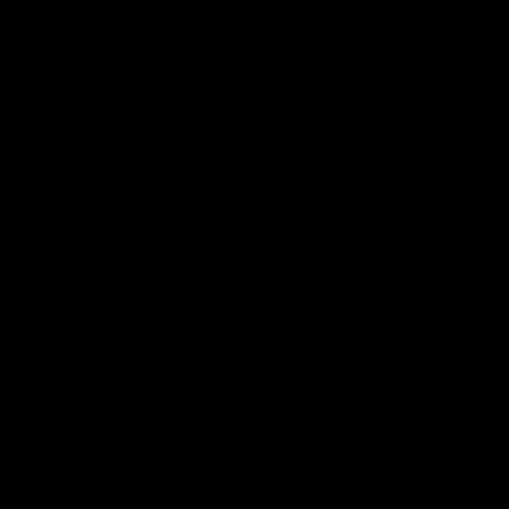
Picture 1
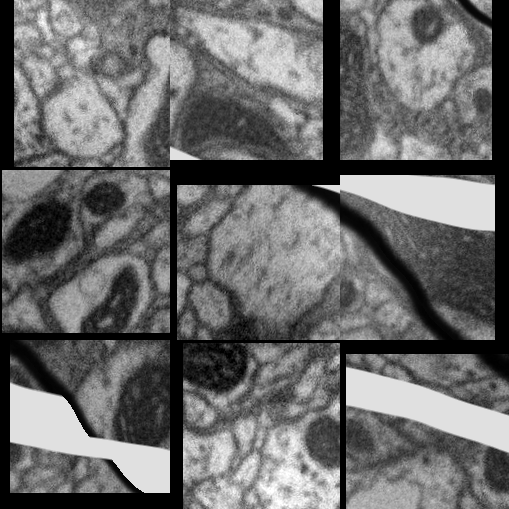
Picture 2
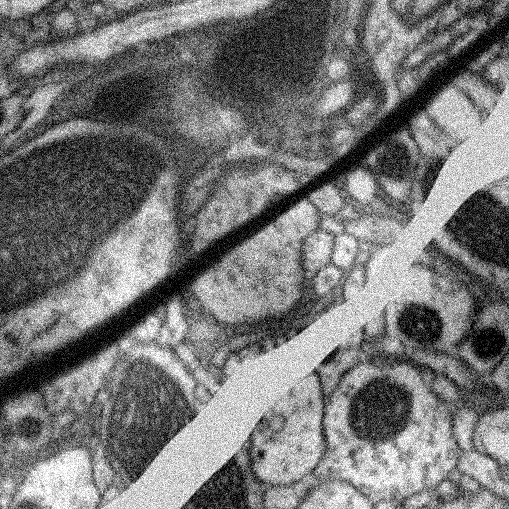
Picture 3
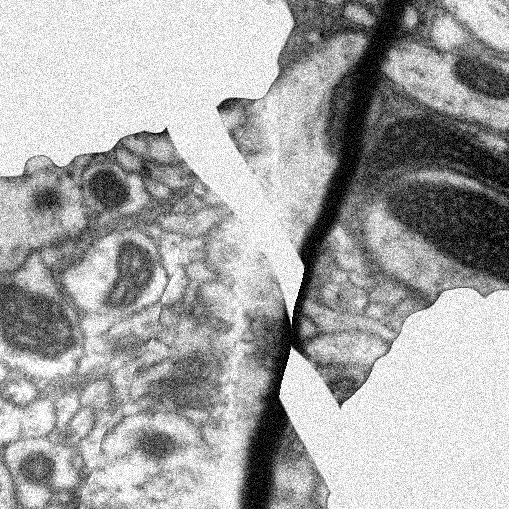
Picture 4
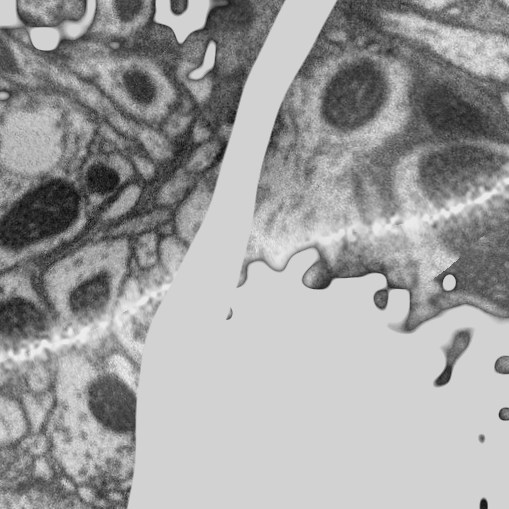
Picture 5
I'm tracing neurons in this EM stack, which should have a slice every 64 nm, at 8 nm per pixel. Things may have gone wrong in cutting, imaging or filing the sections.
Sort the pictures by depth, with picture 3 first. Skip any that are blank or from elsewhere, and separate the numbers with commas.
3, 5, 2, 4

